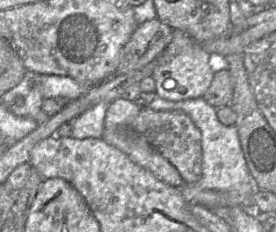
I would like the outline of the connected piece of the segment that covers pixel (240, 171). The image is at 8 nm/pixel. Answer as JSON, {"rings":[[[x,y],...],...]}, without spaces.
{"rings":[[[158,96],[147,106],[155,111],[182,111],[192,119],[201,132],[202,177],[195,183],[185,182],[184,186],[201,190],[238,191],[247,194],[248,197],[259,189],[248,169],[237,128],[235,125],[223,125],[217,117],[217,108],[208,104],[202,97],[173,102]]]}

